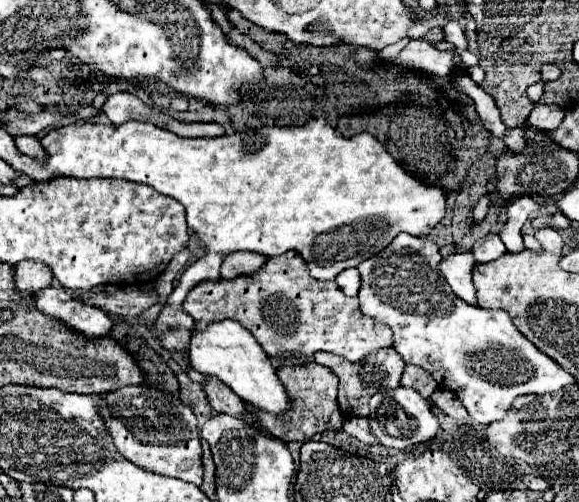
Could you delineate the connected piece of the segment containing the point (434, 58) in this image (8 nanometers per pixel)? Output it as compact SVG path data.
M409 41L391 65L401 69L419 69L439 77L447 77L453 69L455 51L437 51L427 41Z

